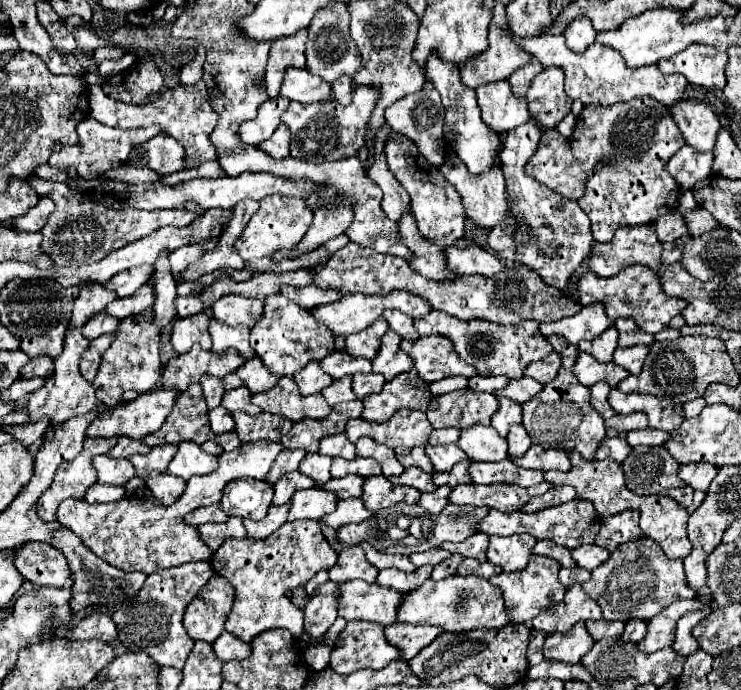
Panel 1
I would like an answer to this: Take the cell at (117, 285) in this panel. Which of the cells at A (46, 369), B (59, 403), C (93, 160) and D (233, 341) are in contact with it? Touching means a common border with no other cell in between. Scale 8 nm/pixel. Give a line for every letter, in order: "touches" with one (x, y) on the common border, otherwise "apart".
A: apart
B: apart
C: apart
D: apart

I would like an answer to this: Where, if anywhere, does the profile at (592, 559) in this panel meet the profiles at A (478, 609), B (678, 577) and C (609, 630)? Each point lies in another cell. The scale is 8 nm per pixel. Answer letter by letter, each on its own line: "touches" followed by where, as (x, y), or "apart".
A: apart
B: touches (602, 563)
C: apart

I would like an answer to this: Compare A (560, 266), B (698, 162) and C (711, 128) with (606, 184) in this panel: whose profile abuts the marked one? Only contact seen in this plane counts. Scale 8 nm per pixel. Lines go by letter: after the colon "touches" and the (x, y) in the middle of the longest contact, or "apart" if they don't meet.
A: touches (587, 217)
B: touches (670, 173)
C: touches (677, 126)

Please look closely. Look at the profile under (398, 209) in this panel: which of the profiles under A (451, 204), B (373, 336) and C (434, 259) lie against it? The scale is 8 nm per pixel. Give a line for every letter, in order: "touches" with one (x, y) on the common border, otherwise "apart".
A: touches (393, 174)
B: apart
C: touches (402, 215)

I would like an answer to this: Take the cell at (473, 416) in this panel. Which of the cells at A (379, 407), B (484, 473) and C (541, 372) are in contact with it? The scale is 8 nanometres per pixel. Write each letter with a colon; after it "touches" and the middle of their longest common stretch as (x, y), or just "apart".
A: touches (429, 402)
B: apart
C: apart

